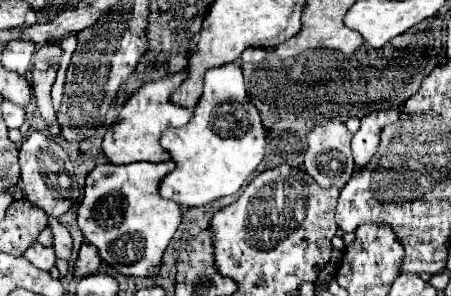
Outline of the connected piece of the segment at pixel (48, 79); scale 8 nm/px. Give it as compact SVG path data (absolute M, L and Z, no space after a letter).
M56 62L50 66L48 70L41 71L40 77L39 70L31 71L37 106L39 106L39 110L41 110L41 116L43 116L47 122L53 122L53 118L55 118L55 112L53 112L53 108L51 108L51 89L59 67L59 62Z

